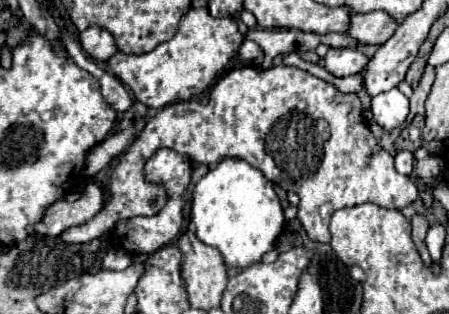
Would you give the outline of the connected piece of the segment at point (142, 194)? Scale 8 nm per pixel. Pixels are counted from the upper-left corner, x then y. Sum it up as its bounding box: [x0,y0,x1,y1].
[60,65,418,243]

